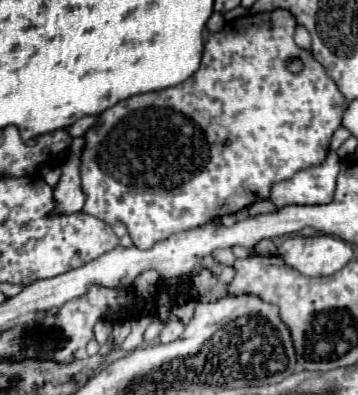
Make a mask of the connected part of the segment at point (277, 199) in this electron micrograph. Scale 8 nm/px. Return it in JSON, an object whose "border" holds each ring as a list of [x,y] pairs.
{"border":[[[329,151],[325,163],[299,171],[293,179],[273,185],[271,201],[277,207],[287,205],[325,205],[333,201],[339,173],[339,155]]]}

